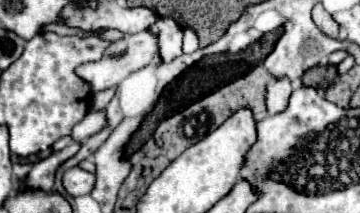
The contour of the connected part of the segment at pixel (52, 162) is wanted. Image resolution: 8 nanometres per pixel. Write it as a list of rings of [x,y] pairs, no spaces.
[[[70,142],[70,146],[66,146],[64,150],[48,156],[46,160],[40,160],[36,164],[32,164],[28,176],[22,180],[22,186],[26,186],[28,190],[46,190],[50,192],[52,190],[52,184],[54,184],[54,172],[56,168],[68,160],[70,156],[74,156],[78,152],[80,144],[78,142]]]

